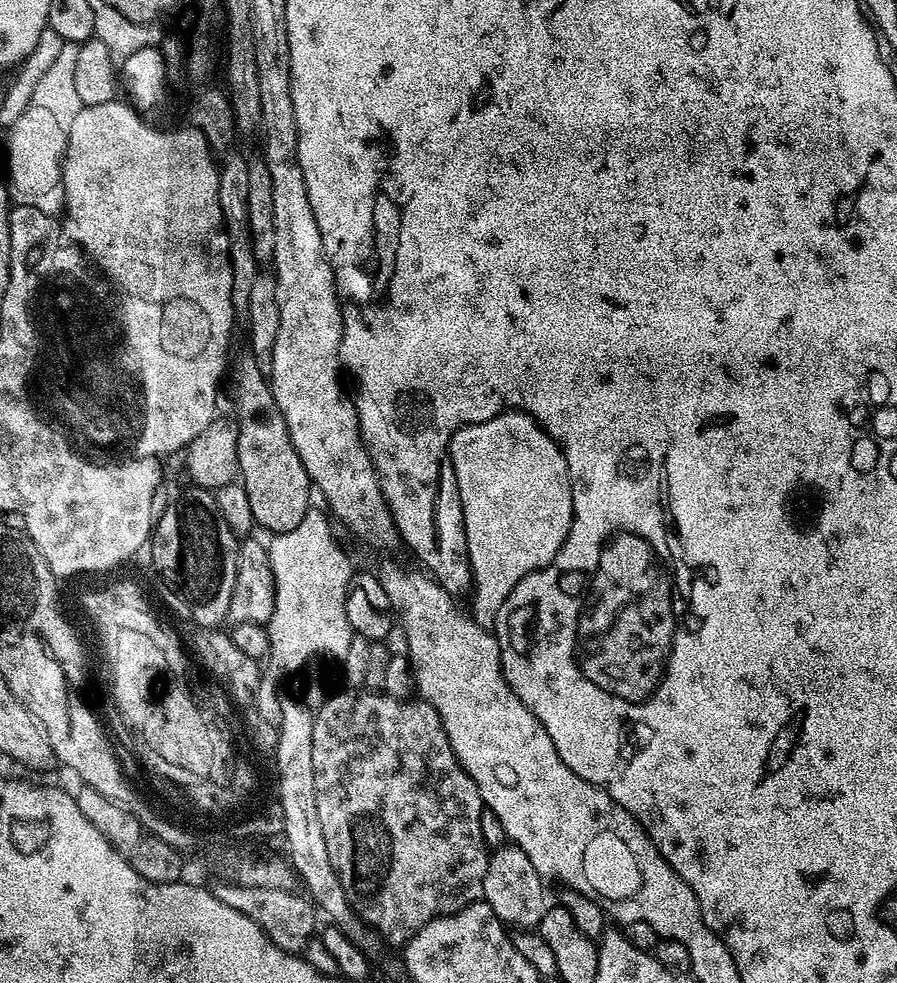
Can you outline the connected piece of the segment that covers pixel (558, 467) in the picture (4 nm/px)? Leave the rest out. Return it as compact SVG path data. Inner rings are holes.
M519 410L499 412L494 418L490 418L486 422L466 424L463 428L459 428L450 438L446 451L446 460L447 463L452 465L452 479L456 486L458 507L462 517L462 548L467 555L468 565L472 571L472 582L470 585L472 608L470 607L470 615L472 619L481 624L483 628L492 630L495 629L496 626L498 610L502 610L502 602L506 602L506 598L510 598L514 586L518 586L518 582L529 579L532 573L537 572L538 569L545 568L545 566L556 557L558 550L562 550L562 546L570 534L572 515L574 514L570 470L566 466L564 452L552 441L548 431L546 431L533 416Z

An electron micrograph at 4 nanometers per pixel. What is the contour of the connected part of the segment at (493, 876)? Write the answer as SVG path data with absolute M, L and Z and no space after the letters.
M505 842L499 848L491 849L484 879L483 903L491 906L496 917L509 929L532 930L539 925L546 907L544 887L544 877L534 870L534 862L526 858L517 844Z

